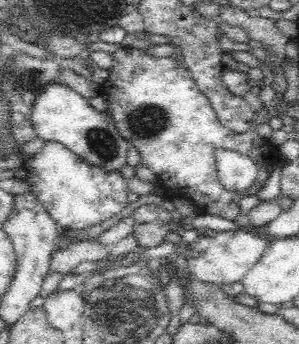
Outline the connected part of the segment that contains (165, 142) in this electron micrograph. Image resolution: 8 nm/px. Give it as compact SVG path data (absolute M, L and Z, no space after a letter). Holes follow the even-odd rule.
M130 42L122 44L121 48L116 50L113 55L114 61L110 68L110 75L100 84L102 95L108 99L107 111L116 122L115 128L120 135L128 140L130 146L134 146L140 151L141 163L158 175L156 184L158 192L168 200L174 198L192 200L199 212L235 222L235 219L241 214L238 206L241 198L245 194L256 195L281 160L278 146L271 144L267 139L260 138L256 133L258 125L268 122L271 117L259 96L252 94L250 87L246 86L246 82L250 79L249 76L239 69L238 76L228 72L228 78L240 78L240 96L253 109L261 109L260 115L253 121L251 130L244 134L234 134L221 124L215 108L212 108L208 97L198 88L192 73L175 57L156 57L146 51L144 46L133 45ZM219 150L238 152L256 164L256 181L246 192L228 191L222 187L216 167L216 152Z

